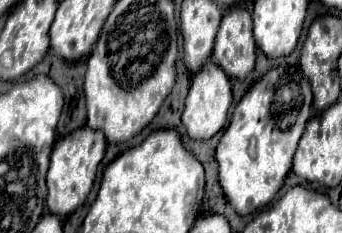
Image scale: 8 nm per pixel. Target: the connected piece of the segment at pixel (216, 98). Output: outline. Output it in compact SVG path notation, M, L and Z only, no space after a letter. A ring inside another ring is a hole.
M210 58L204 68L192 76L190 92L186 98L182 124L188 130L188 136L192 140L210 140L214 134L218 134L228 118L228 110L232 104L232 90L230 90L230 78L224 74L224 70Z

